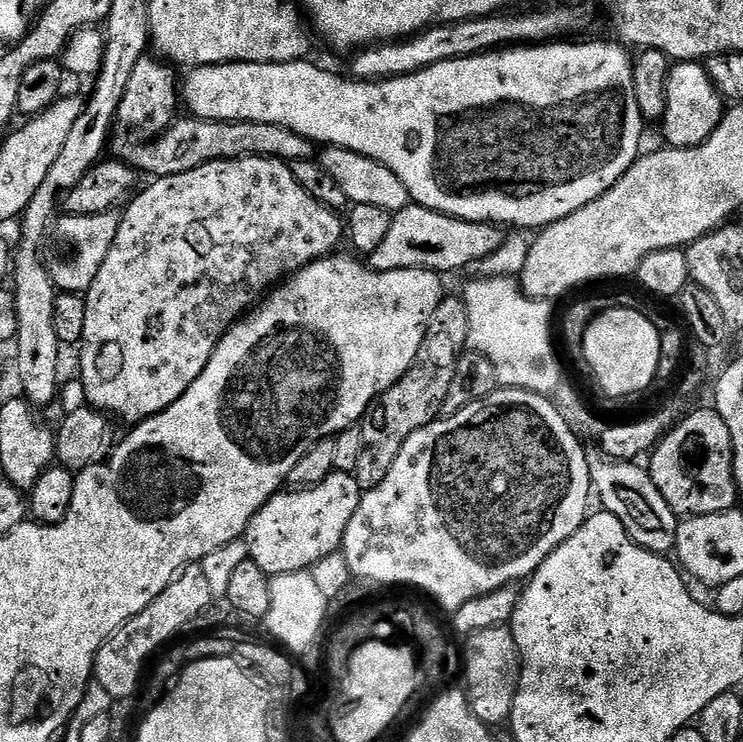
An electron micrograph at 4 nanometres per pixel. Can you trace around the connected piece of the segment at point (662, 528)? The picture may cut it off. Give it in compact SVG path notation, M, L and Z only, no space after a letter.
M596 450L588 452L588 465L595 495L598 500L600 496L601 502L604 503L601 504L603 511L614 514L614 518L622 522L632 541L646 551L671 553L676 547L678 517L670 510L666 498L662 498L658 486L654 486L651 475L645 469L643 472L639 463L602 459L601 453Z

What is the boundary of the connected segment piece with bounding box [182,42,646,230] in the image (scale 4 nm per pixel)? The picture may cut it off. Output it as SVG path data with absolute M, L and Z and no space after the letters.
M549 42L546 44L537 44L535 46L504 46L499 50L483 52L481 56L467 56L461 60L451 60L450 62L438 62L429 68L418 70L409 76L395 76L389 80L358 80L349 78L347 75L335 76L332 72L327 72L324 68L319 68L316 64L308 64L307 59L291 60L285 64L211 64L210 66L202 66L201 68L193 68L187 73L188 76L182 80L182 104L189 108L191 115L198 120L249 120L250 122L270 122L270 126L282 126L286 130L294 130L294 134L302 134L302 138L312 141L317 146L331 146L334 148L345 148L351 152L357 152L363 156L374 158L378 162L382 162L382 166L386 166L390 170L394 170L394 174L398 174L398 178L402 178L402 183L406 185L406 190L410 197L411 203L421 204L423 208L429 208L435 212L441 212L447 216L453 216L459 220L469 220L470 222L478 222L479 224L495 224L497 226L505 226L509 224L512 228L536 228L535 230L543 230L548 225L558 222L562 218L566 218L570 214L574 214L582 206L586 206L590 202L594 202L602 194L606 194L606 190L610 190L621 178L626 174L626 170L630 170L630 166L641 155L640 139L644 136L644 127L646 121L639 112L636 111L636 95L634 94L634 70L632 69L634 60L630 55L627 47L621 46L619 43L612 44L568 44L572 42Z

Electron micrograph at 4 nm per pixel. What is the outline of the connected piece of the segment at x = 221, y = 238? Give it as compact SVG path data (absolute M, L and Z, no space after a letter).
M247 156L237 160L219 160L206 166L198 166L198 170L186 170L186 174L162 176L151 181L145 192L137 191L130 203L123 209L118 234L114 234L114 246L110 246L110 254L106 254L106 262L102 262L102 270L98 270L98 278L90 285L86 293L86 330L79 345L80 372L78 378L84 383L88 404L113 417L121 416L135 426L141 420L164 412L206 370L214 350L220 339L231 330L249 310L255 309L279 285L295 272L300 272L315 260L333 255L336 248L346 236L346 224L341 213L332 208L322 206L302 186L298 186L298 178L294 178L291 167L283 160L271 160L269 156Z

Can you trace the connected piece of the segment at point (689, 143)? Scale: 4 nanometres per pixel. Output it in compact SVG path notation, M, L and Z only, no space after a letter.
M676 62L668 69L668 89L664 91L662 125L664 136L674 148L697 148L720 125L726 111L726 101L710 82L707 67L700 62Z

